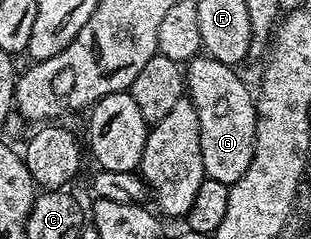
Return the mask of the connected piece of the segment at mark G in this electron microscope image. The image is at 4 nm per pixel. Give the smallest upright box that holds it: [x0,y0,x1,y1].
[184,57,257,184]

